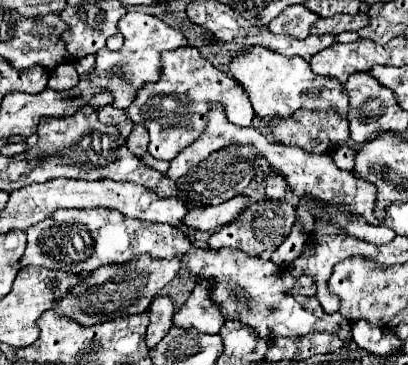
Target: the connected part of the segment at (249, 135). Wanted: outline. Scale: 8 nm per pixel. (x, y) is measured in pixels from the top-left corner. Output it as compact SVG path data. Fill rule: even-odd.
M213 108L207 124L207 132L189 148L179 152L175 160L171 160L167 176L171 180L177 180L189 172L189 168L197 166L201 160L205 160L209 154L225 148L227 144L253 144L257 138L257 130L253 126L241 128L233 126L225 120L225 112L221 108Z

